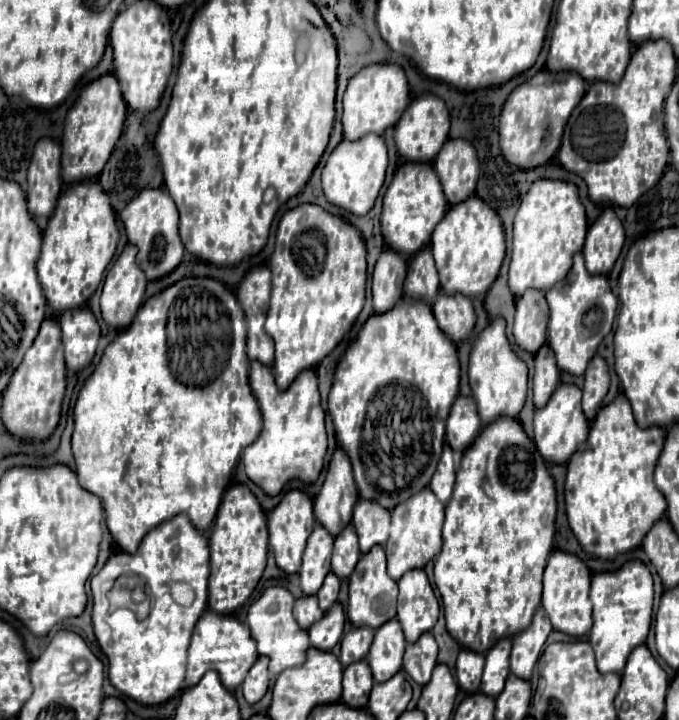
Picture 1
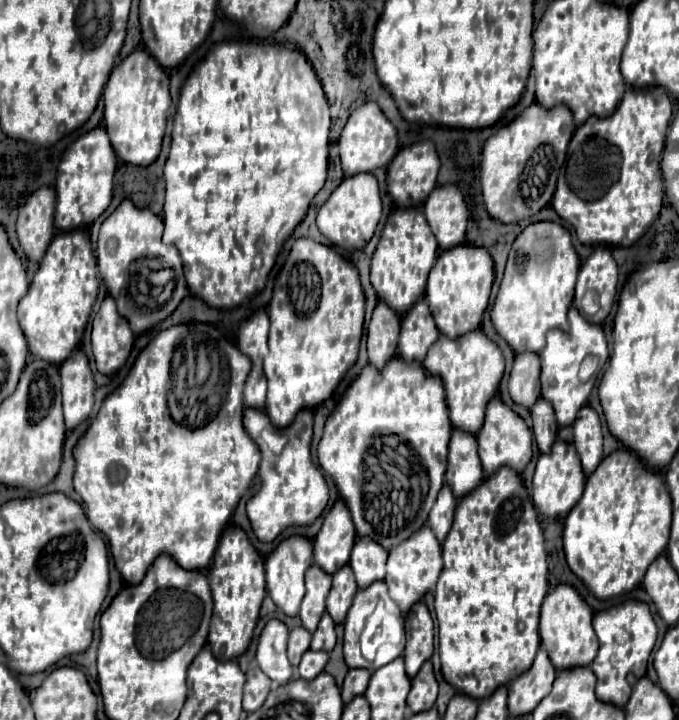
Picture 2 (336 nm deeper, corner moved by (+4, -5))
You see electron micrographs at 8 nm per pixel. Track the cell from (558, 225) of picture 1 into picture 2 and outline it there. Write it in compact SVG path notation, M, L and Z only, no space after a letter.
M553 222L529 224L515 240L497 300L491 308L491 322L497 334L515 354L539 354L545 348L545 334L551 328L567 324L567 312L573 304L579 258L571 244L571 234Z

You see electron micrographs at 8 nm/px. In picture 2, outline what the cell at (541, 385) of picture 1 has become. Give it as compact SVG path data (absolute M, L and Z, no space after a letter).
M539 398L535 408L531 408L531 418L533 418L533 434L537 440L537 446L543 454L549 454L551 446L557 440L557 430L559 430L555 424L555 414L551 412L551 404Z

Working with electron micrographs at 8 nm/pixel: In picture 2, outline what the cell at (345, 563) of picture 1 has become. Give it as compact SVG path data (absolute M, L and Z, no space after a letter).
M343 566L333 574L333 588L327 596L327 612L331 614L335 624L341 624L345 620L355 592L357 592L355 576L349 566Z

